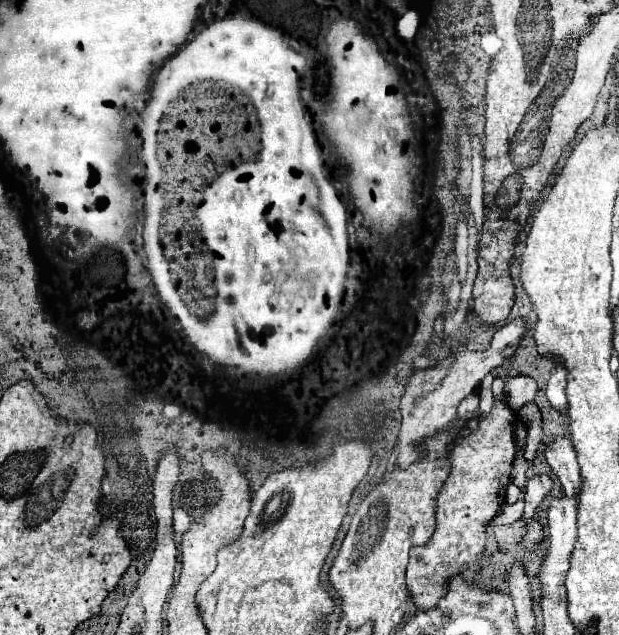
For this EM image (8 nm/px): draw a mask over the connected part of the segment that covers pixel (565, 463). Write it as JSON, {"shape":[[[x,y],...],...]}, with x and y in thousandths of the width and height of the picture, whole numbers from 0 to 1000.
{"shape":[[[901,688],[892,694],[892,701],[879,710],[882,726],[908,757],[908,767],[918,783],[937,780],[940,770],[940,748],[931,723],[931,710],[918,688]]]}

